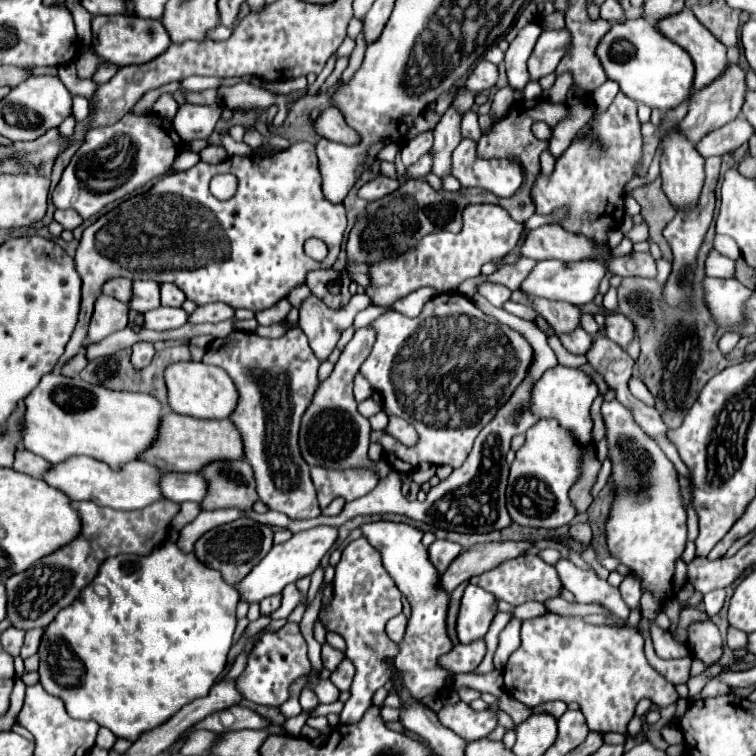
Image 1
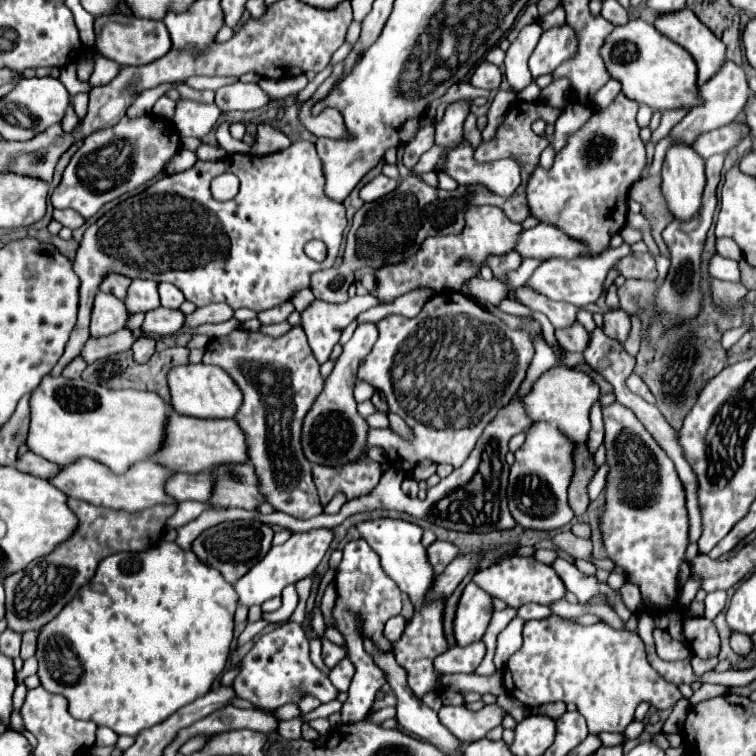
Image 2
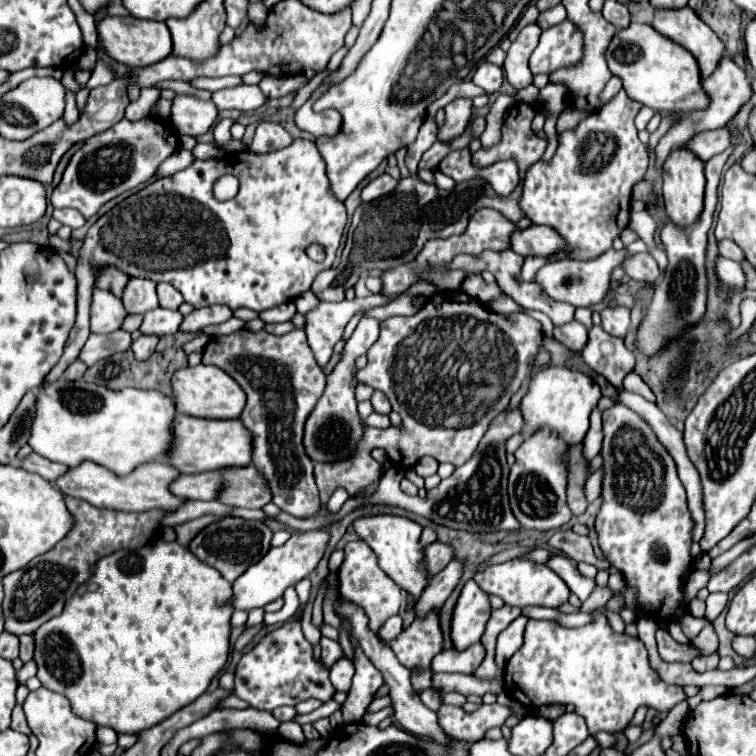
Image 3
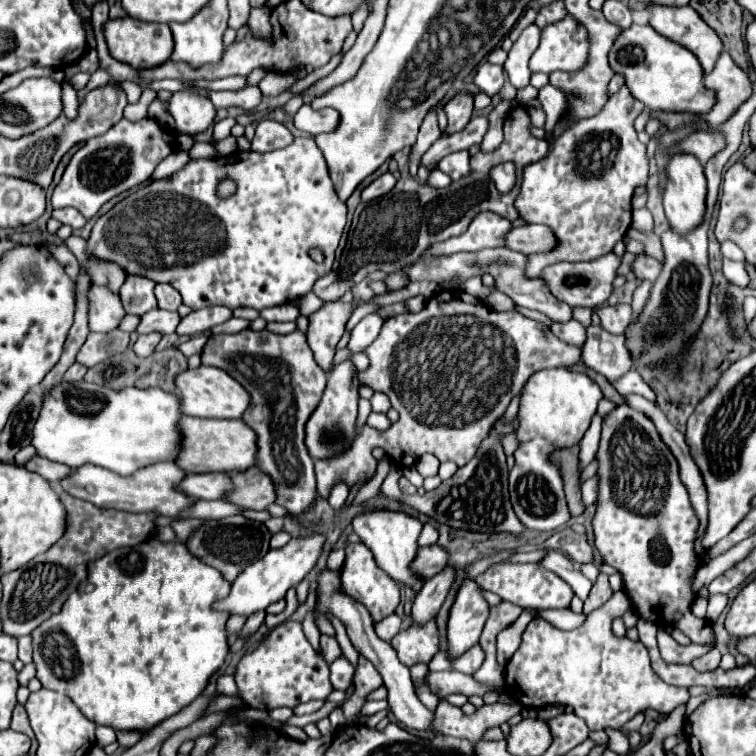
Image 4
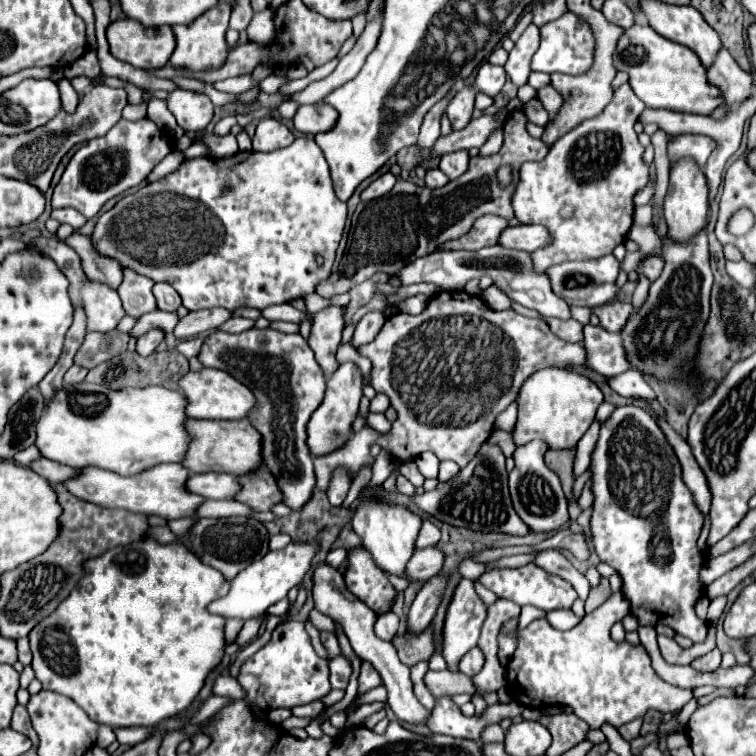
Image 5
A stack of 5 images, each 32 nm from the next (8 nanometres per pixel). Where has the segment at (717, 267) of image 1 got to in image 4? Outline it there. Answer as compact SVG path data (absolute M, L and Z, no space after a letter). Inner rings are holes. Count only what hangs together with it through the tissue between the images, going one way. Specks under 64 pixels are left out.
M726 258L722 260L722 274L724 274L724 278L726 278L730 284L736 284L736 286L740 286L740 288L746 288L748 282L750 282L744 264L740 266L740 262L732 262L732 260L726 260Z

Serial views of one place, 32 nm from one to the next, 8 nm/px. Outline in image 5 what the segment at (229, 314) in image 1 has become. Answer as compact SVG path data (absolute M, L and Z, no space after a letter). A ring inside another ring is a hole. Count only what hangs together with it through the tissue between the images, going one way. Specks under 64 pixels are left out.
M208 308L208 310L196 310L188 312L188 316L180 318L178 326L174 328L176 338L192 338L200 336L204 332L212 332L220 324L224 324L232 316L226 308Z

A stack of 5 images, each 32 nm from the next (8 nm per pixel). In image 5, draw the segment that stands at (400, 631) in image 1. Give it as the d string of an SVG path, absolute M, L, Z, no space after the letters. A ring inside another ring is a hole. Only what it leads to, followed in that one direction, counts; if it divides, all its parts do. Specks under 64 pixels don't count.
M394 612L380 616L376 620L376 636L382 640L392 640L394 634L398 632L398 624L400 624L400 618Z

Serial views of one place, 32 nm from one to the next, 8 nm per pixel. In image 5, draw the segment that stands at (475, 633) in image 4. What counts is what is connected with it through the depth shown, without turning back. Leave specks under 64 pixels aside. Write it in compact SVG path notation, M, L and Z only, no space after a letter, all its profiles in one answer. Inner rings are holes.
M462 578L446 612L444 648L442 654L450 670L456 670L456 660L478 644L482 624L486 620L486 604L474 590L474 582Z

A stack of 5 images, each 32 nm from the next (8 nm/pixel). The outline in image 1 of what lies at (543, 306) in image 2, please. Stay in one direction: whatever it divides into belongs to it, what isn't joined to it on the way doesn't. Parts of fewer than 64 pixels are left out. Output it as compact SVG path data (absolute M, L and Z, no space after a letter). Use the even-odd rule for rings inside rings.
M530 296L530 300L532 300L534 310L540 316L544 316L558 334L570 334L576 328L580 328L582 312L578 306L572 306L568 302L560 304L560 302L550 302L550 300L536 300L532 296Z

